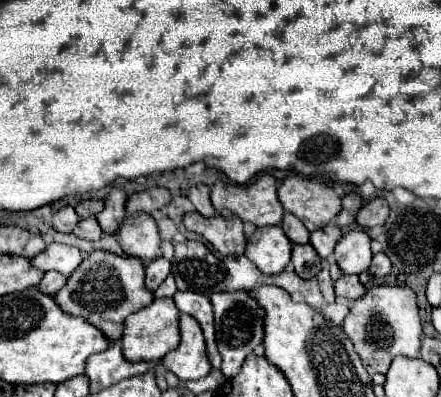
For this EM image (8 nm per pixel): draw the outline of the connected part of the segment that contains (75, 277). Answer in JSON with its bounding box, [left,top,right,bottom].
[54,250,154,340]

